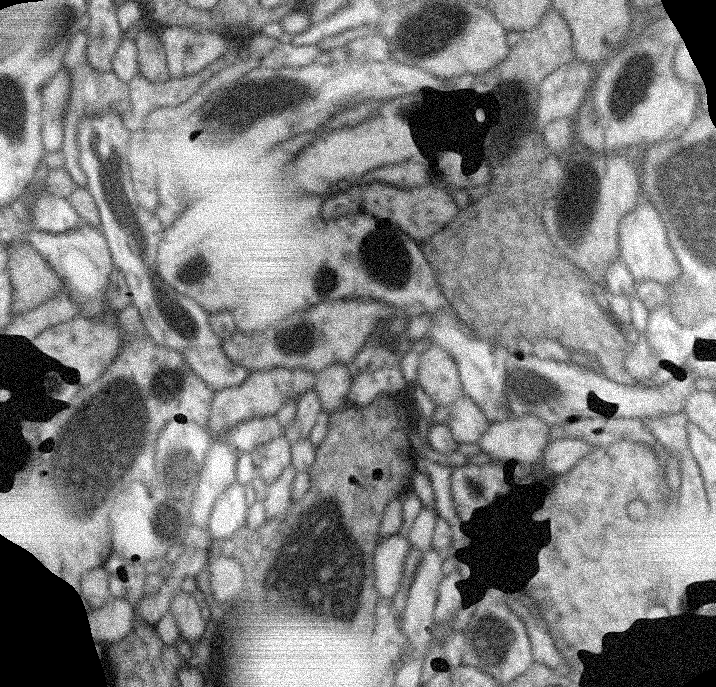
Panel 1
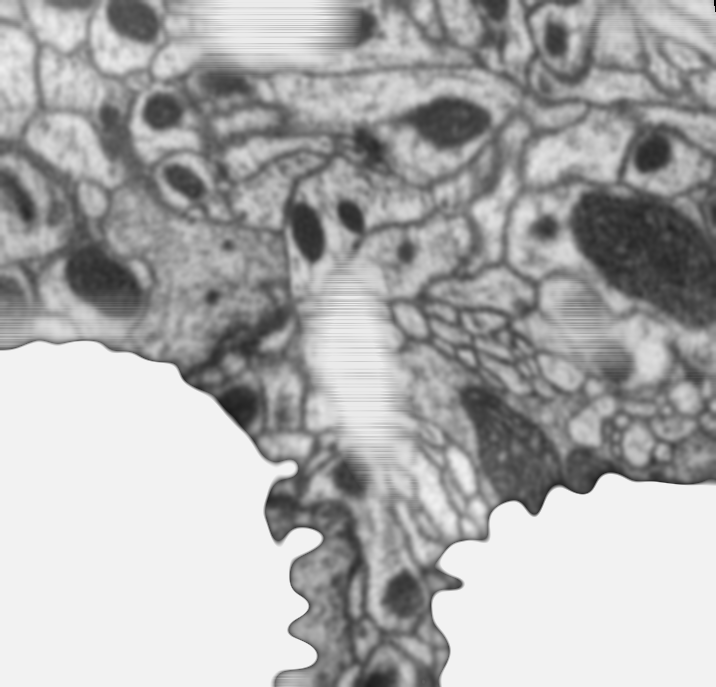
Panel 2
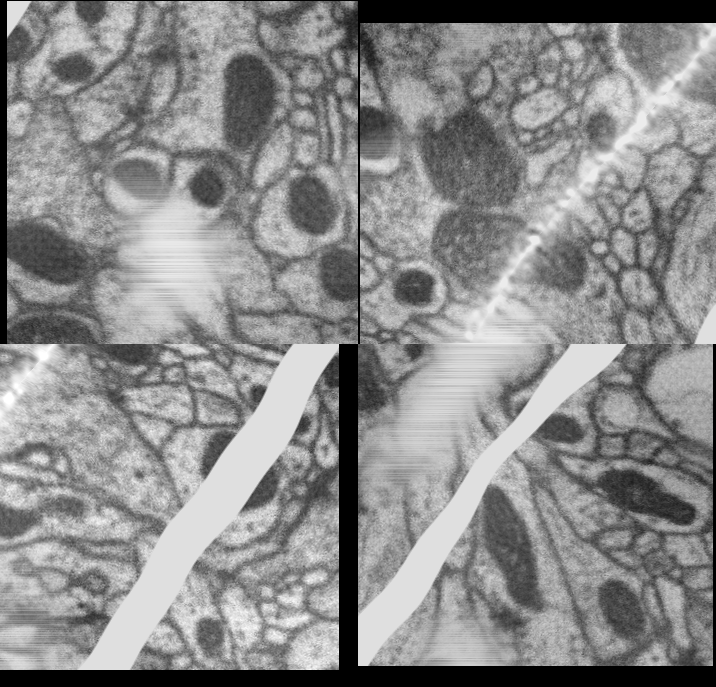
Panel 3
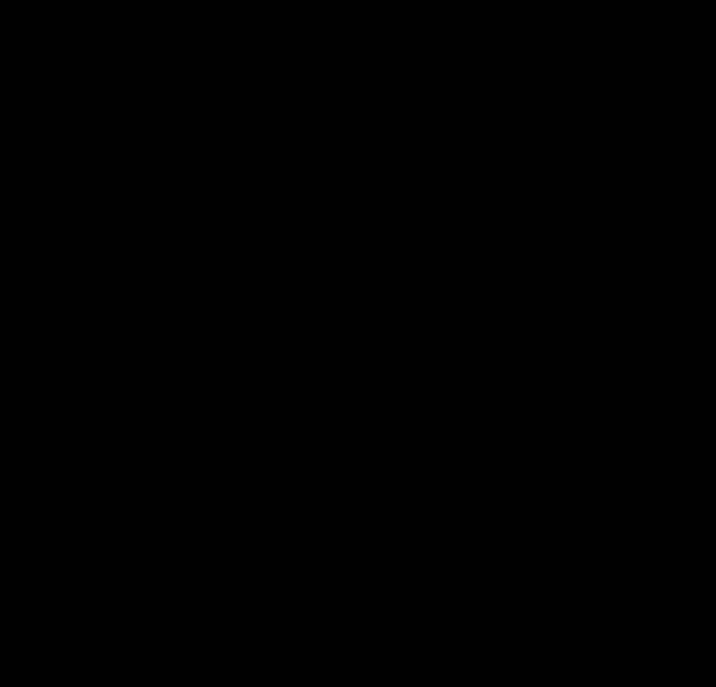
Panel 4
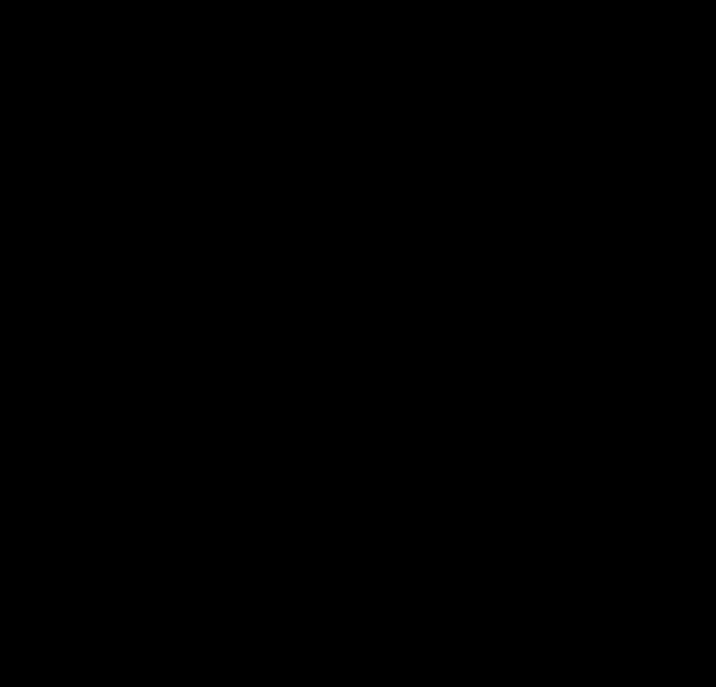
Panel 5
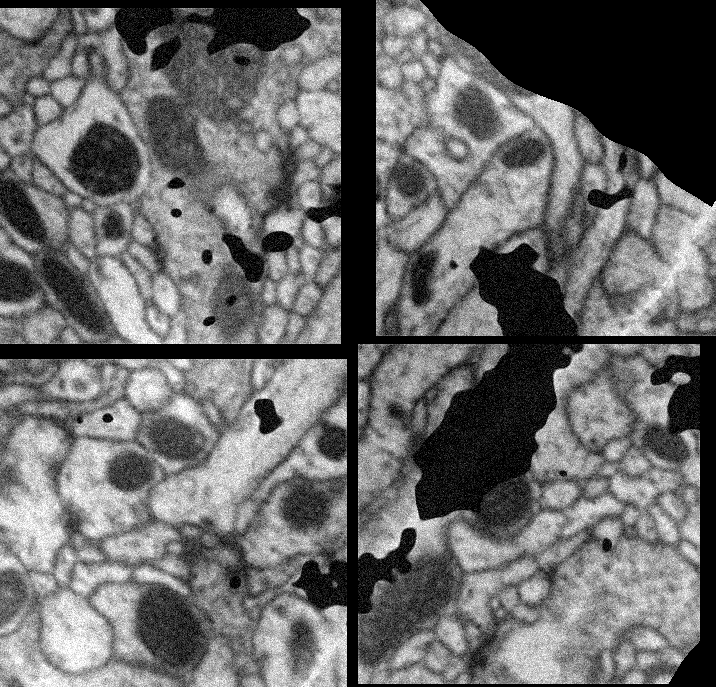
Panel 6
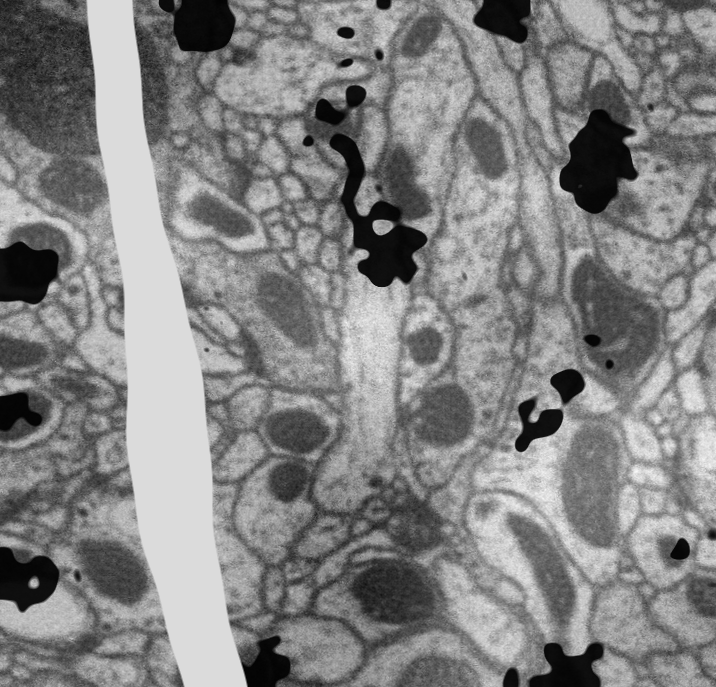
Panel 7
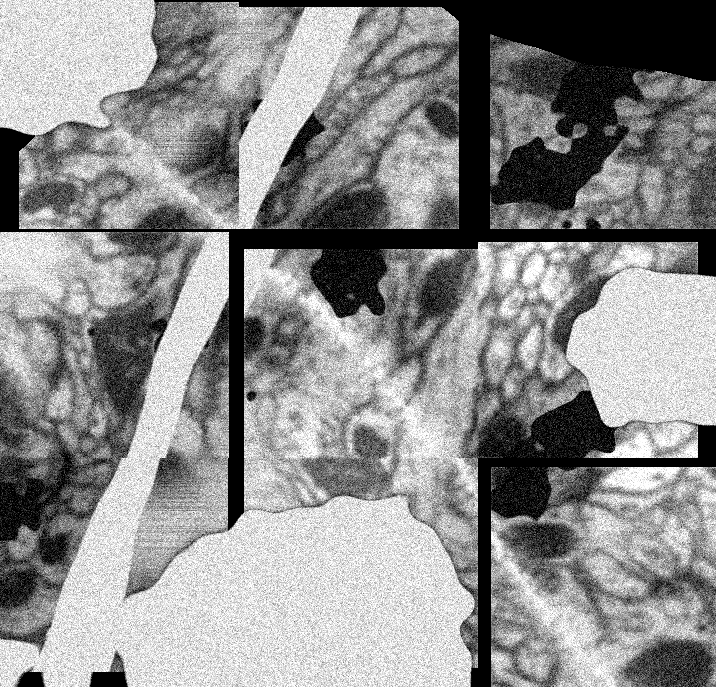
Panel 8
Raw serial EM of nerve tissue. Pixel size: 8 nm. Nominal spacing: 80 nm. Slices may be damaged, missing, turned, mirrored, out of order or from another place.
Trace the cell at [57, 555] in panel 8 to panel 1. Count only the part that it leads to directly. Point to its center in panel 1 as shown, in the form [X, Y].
[440, 34]

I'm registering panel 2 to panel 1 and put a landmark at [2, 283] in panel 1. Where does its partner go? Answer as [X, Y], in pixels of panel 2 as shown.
[646, 25]

